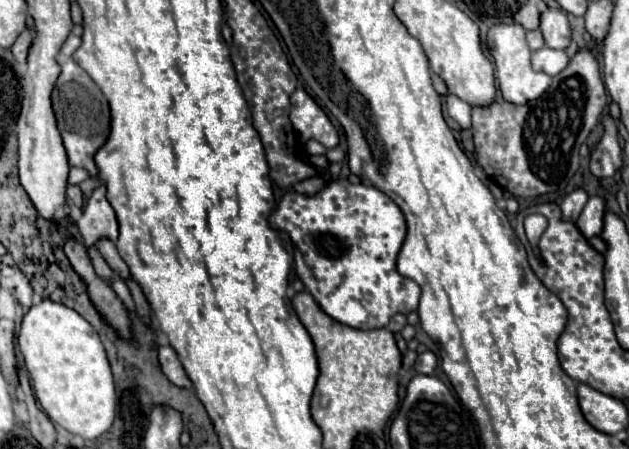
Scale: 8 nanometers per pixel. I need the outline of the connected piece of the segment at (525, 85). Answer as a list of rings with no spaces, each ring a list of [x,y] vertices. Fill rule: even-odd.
[[[495,25],[495,27],[491,27],[487,31],[487,45],[489,45],[489,53],[493,55],[493,61],[495,61],[499,91],[501,91],[505,101],[521,105],[521,103],[537,99],[539,95],[543,95],[547,91],[547,87],[551,85],[551,77],[543,75],[543,73],[535,73],[531,69],[531,51],[527,47],[523,27],[519,27],[519,25]]]

